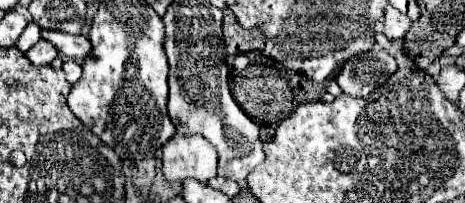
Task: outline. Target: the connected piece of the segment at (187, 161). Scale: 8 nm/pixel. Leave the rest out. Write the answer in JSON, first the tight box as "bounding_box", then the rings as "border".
{"bounding_box":[162,135,218,183],"border":[[[174,135],[162,153],[162,173],[168,181],[196,179],[206,183],[216,175],[218,153],[202,135]]]}

